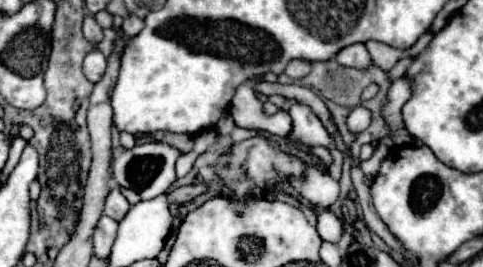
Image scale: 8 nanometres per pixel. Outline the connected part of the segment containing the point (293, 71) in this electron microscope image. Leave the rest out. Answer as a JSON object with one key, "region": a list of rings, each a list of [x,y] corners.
{"region":[[[293,59],[287,67],[285,67],[285,73],[291,77],[291,79],[301,79],[305,77],[309,71],[311,71],[311,61],[305,61],[305,59]]]}

